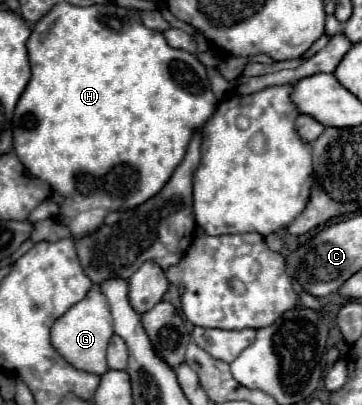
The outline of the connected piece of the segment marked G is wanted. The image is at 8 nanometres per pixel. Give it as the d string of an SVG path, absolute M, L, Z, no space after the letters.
M92 288L84 300L74 304L64 316L60 316L52 330L50 330L50 340L56 352L74 368L90 372L90 374L104 374L108 370L106 366L106 346L110 336L114 334L112 330L112 318L110 318L110 308L106 302L106 296Z

